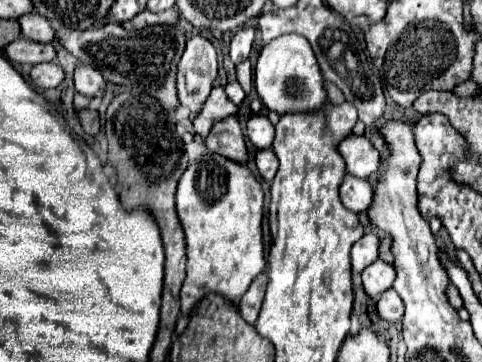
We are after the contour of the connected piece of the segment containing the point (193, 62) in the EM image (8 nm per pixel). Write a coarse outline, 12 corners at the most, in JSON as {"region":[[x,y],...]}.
{"region":[[195,34],[177,68],[179,102],[199,114],[217,78],[215,46]]}

